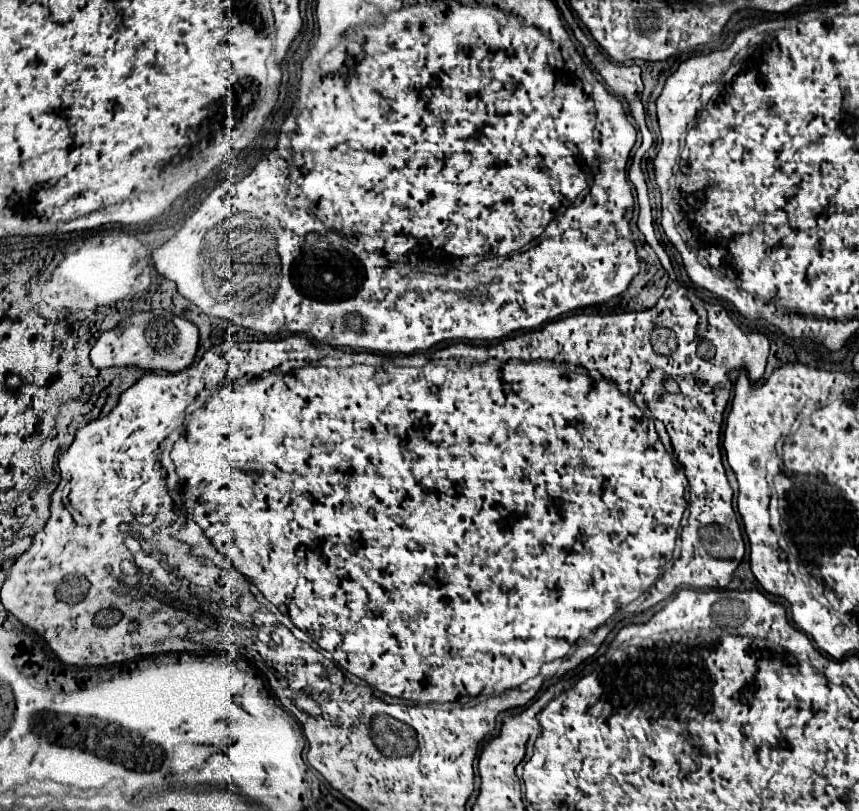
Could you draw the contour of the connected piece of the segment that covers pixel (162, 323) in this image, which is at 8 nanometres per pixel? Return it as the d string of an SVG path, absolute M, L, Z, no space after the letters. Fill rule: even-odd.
M166 310L140 312L118 324L118 328L104 332L98 338L90 352L90 360L96 368L112 368L112 366L130 366L140 370L162 370L162 372L180 372L186 370L196 356L198 350L198 328Z

